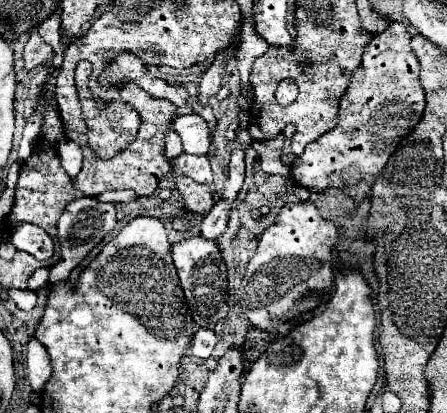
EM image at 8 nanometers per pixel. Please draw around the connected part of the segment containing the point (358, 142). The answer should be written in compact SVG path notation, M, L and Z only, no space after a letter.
M391 23L387 31L373 35L373 41L367 45L361 67L355 71L345 95L341 97L337 127L319 137L315 143L309 143L305 147L305 153L293 163L291 175L295 183L317 191L323 191L327 187L339 187L347 191L349 185L373 183L373 179L387 165L391 153L397 149L401 137L419 123L419 119L423 117L423 109L425 91L419 83L419 61L411 49L411 35L403 23Z

